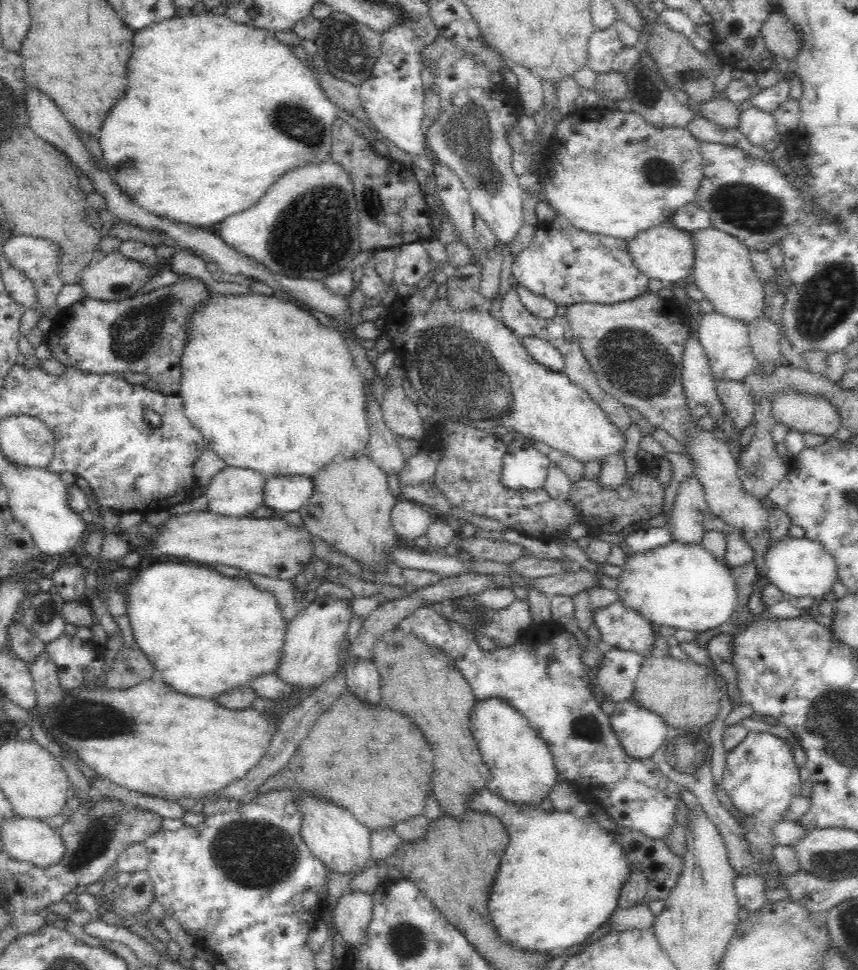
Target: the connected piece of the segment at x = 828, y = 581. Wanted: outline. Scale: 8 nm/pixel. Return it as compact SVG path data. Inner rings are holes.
M804 536L800 538L785 537L776 546L772 546L765 554L767 566L767 576L770 584L776 585L783 593L789 597L804 598L810 596L816 601L824 598L831 598L832 588L836 582L840 582L837 573L837 564L834 557L826 551L822 543L810 540Z

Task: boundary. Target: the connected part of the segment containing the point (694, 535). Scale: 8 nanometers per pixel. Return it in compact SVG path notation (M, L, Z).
M696 470L690 477L680 482L669 509L670 517L666 527L672 538L680 542L701 544L700 540L705 531L703 522L709 512L709 506Z

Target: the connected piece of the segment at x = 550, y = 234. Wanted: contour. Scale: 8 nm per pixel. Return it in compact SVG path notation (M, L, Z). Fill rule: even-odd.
M557 215L548 222L538 221L532 242L514 259L511 278L513 283L555 302L560 311L570 305L583 302L596 304L624 302L649 290L649 278L634 265L626 241L602 234L587 234L571 226L561 215Z

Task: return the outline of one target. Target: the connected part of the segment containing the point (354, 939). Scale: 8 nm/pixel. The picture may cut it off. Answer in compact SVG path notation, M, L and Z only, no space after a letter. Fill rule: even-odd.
M346 889L334 910L336 932L344 940L346 950L358 950L367 940L367 928L373 917L372 895Z

